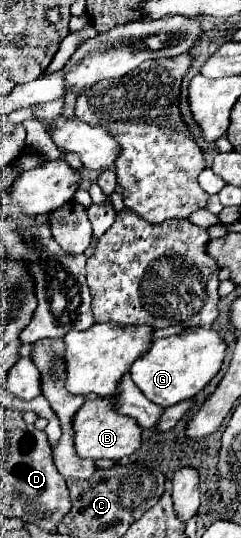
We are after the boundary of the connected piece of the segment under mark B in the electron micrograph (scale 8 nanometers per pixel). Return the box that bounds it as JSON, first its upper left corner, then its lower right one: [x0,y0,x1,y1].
[73,397,143,461]

